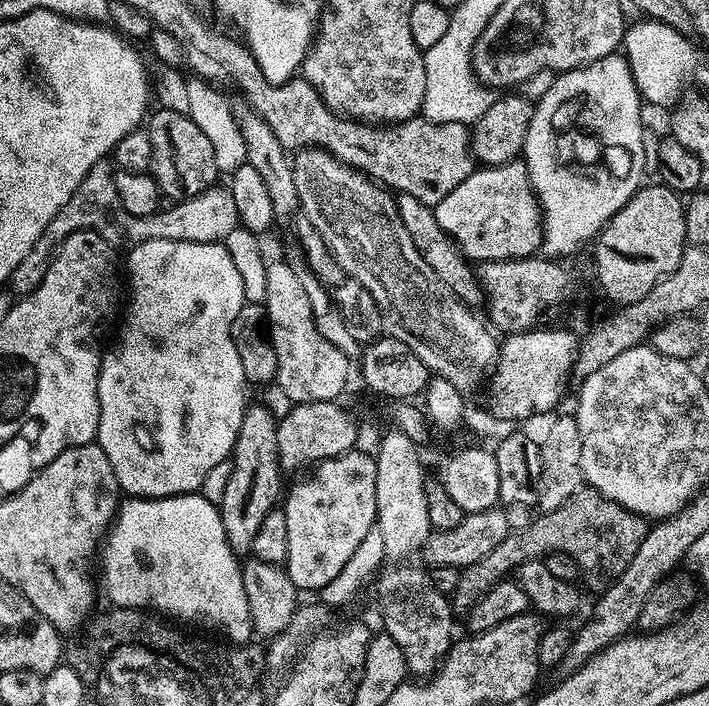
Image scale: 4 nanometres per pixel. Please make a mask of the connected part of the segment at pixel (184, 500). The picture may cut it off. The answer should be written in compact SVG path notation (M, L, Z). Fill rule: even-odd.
M199 494L186 496L157 496L155 498L128 498L116 509L116 519L108 529L102 547L98 552L98 580L104 583L104 592L112 599L111 603L117 608L139 608L152 614L159 614L172 622L185 620L188 624L201 624L204 628L221 628L232 639L233 645L246 644L253 639L252 619L250 618L250 602L246 602L246 586L242 582L242 564L237 553L232 551L230 542L226 538L226 530L222 530L222 518L217 505L212 504Z

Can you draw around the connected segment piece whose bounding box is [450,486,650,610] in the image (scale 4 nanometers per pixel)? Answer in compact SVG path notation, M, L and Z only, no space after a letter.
M582 486L577 492L570 494L570 498L566 498L566 502L562 502L562 506L558 506L558 510L540 512L537 517L537 520L530 521L521 532L509 531L508 536L502 538L502 542L498 542L498 546L494 546L494 550L490 550L490 554L486 554L486 558L474 562L460 572L456 591L450 596L453 609L473 608L478 602L478 598L482 598L482 594L486 594L486 590L490 590L499 580L505 579L509 574L515 573L521 564L525 564L527 560L543 560L552 552L570 554L570 558L574 558L580 571L580 580L588 583L593 588L593 593L599 594L619 578L622 570L626 570L626 566L630 566L630 558L634 558L634 554L638 554L638 546L642 546L642 538L646 538L650 527L649 521L645 520L643 516L635 516L632 512L627 512L625 508L618 506L610 498L606 498L602 493L587 486Z

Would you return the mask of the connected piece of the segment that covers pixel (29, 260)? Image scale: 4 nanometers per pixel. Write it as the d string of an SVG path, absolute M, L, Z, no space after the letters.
M107 159L98 161L94 166L90 166L90 174L82 178L82 186L74 190L74 198L70 198L70 202L66 202L66 206L62 206L62 210L54 214L50 226L46 226L42 238L33 246L30 254L26 254L22 262L18 262L10 281L11 291L17 297L29 296L42 282L42 278L46 278L48 261L54 255L54 246L75 232L97 232L99 236L106 238L108 244L117 249L131 250L142 242L151 240L219 244L227 241L227 236L232 231L237 231L240 223L234 198L224 186L207 188L202 194L191 196L189 200L182 200L168 207L149 216L130 214L130 210L122 206L122 198L118 198L113 165Z

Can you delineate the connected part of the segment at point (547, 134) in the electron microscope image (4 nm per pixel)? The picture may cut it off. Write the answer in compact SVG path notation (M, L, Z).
M613 54L604 58L598 58L594 62L584 64L581 68L572 68L569 72L559 73L555 77L550 90L546 90L546 94L542 94L534 104L532 109L532 117L530 118L530 130L526 130L526 142L522 159L528 177L532 183L532 189L536 192L536 201L540 203L540 215L542 217L542 252L548 258L564 258L560 256L568 256L571 252L576 252L584 243L595 241L602 229L608 224L608 219L614 214L618 214L618 210L622 210L622 206L627 202L636 189L641 187L642 181L645 179L646 165L644 161L644 137L646 129L644 129L644 120L640 117L640 104L642 105L642 97L634 78L630 74L630 66L623 55Z

